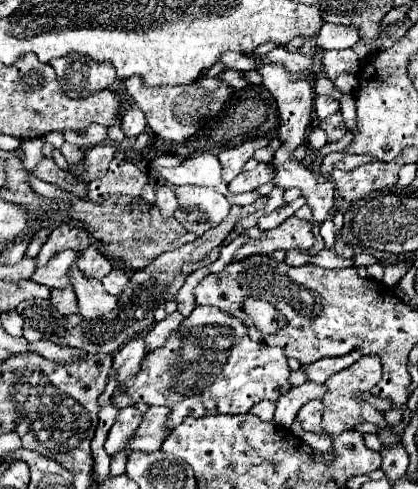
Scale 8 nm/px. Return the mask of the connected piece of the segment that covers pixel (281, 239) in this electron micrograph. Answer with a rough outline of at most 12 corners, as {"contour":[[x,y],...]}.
{"contour":[[290,216],[262,240],[248,240],[234,260],[274,250],[308,250],[314,224]]}

